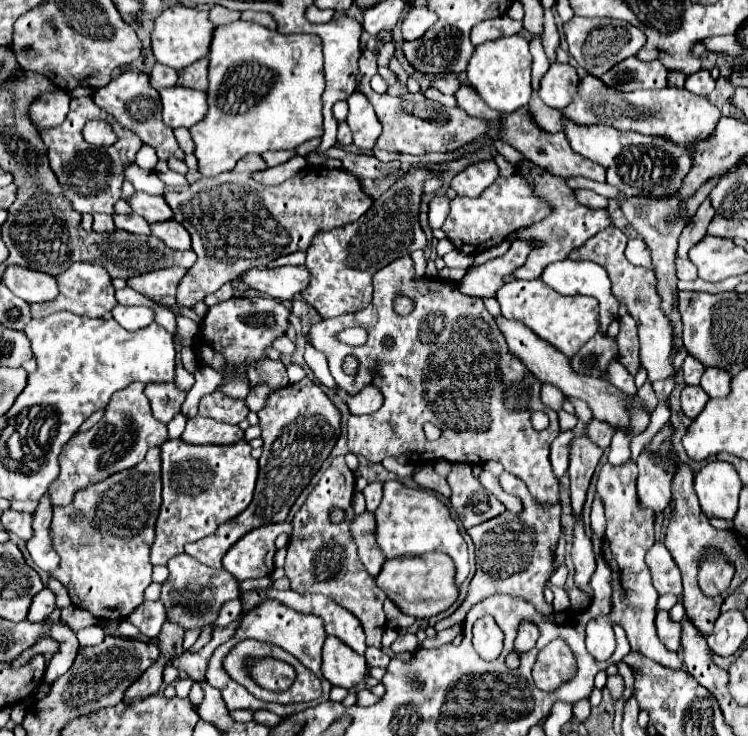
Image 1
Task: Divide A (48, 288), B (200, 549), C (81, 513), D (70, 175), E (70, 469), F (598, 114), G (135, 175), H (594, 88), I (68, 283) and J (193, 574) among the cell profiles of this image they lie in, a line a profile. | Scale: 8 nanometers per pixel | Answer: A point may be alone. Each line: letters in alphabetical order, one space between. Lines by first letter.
A
B
C
D
E
F H
G
I
J

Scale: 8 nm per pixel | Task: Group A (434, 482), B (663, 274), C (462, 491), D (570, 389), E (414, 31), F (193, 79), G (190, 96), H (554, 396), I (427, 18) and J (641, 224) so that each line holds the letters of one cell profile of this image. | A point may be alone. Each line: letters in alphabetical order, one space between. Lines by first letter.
A
B J
C
D
E I
F
G
H

